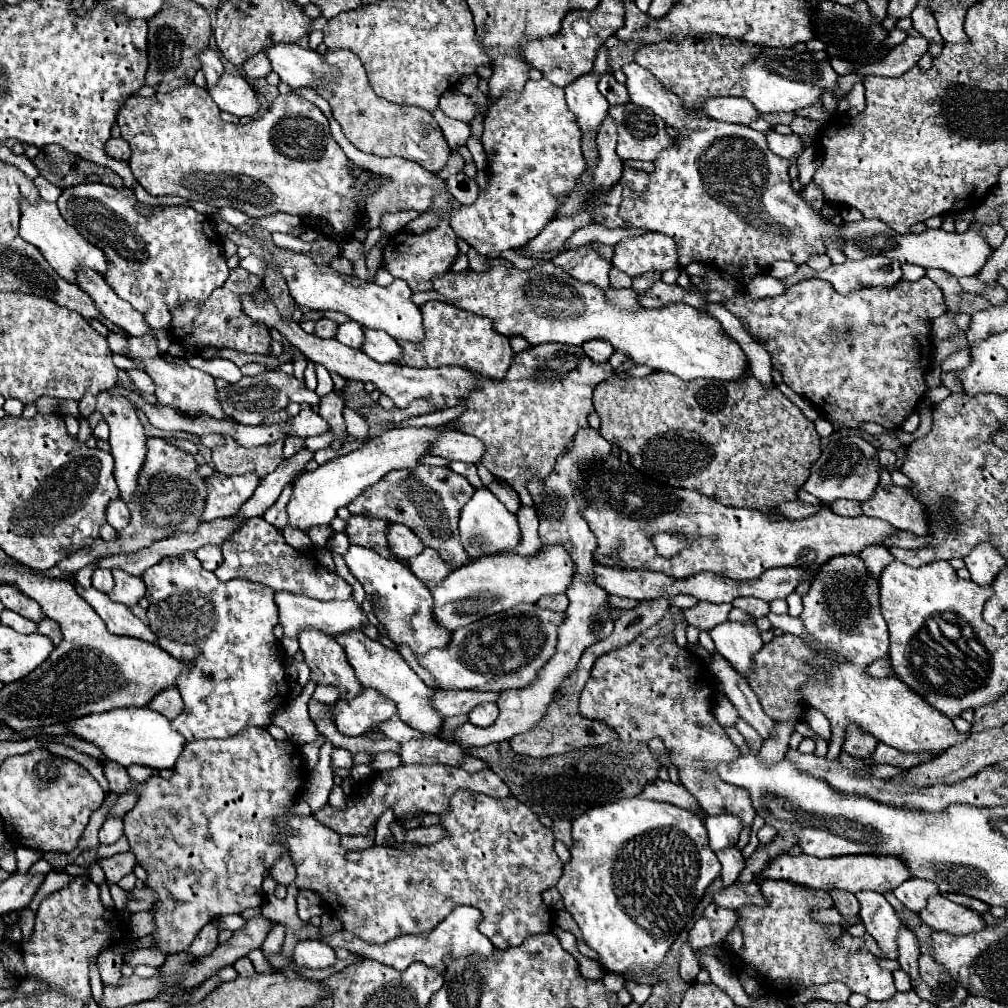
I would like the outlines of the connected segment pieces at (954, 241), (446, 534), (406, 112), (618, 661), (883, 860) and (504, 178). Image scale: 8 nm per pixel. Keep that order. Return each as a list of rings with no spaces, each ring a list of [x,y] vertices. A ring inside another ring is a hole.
[[[861,219],[857,223],[845,223],[841,229],[841,235],[845,237],[845,255],[849,259],[863,259],[869,255],[887,255],[889,259],[895,259],[899,263],[913,263],[921,265],[925,269],[937,267],[943,269],[955,277],[963,275],[977,275],[993,249],[989,247],[987,239],[981,235],[977,227],[969,227],[965,233],[947,233],[943,229],[927,229],[925,233],[909,233],[899,235],[893,233],[883,221],[879,219]]]
[[[419,465],[413,469],[399,469],[387,473],[381,481],[365,489],[355,501],[347,505],[353,515],[363,515],[369,519],[383,519],[391,523],[407,525],[425,547],[437,549],[439,555],[455,565],[463,565],[469,555],[459,541],[459,513],[463,505],[473,497],[475,487],[471,487],[465,477],[453,473],[449,467],[433,467],[433,465]],[[389,495],[397,495],[399,509],[389,505]]]
[[[335,49],[325,53],[325,59],[339,67],[341,77],[331,83],[317,83],[313,89],[323,95],[333,107],[333,117],[339,121],[345,137],[361,151],[373,153],[379,157],[403,157],[423,165],[427,171],[437,173],[445,167],[451,151],[445,143],[445,137],[427,109],[397,105],[375,95],[367,81],[367,73],[353,51]]]
[[[637,637],[633,643],[613,649],[595,661],[591,679],[581,691],[581,713],[611,725],[623,741],[627,741],[627,737],[639,743],[647,743],[651,737],[663,739],[665,747],[673,753],[679,781],[697,797],[703,811],[707,815],[737,815],[743,829],[751,829],[755,811],[749,793],[693,765],[693,759],[719,763],[737,757],[737,747],[711,713],[715,679],[707,665],[699,663],[703,663],[701,657],[687,649],[679,649],[673,639],[657,637],[657,641],[645,641]]]
[[[801,853],[799,857],[791,857],[791,855],[779,855],[775,857],[775,861],[769,861],[767,867],[761,871],[761,879],[787,879],[805,887],[813,887],[813,889],[845,889],[849,893],[857,893],[863,889],[871,889],[871,891],[891,891],[895,887],[899,887],[903,881],[907,881],[911,877],[909,869],[903,865],[901,859],[897,857],[881,857],[881,855],[845,855],[845,857],[831,857],[831,859],[819,859],[819,857],[811,857]]]
[[[545,77],[539,81],[529,79],[521,93],[505,91],[489,105],[483,119],[481,143],[487,153],[489,183],[479,191],[475,203],[449,211],[449,225],[459,239],[467,241],[481,255],[497,255],[505,249],[527,245],[555,217],[561,205],[559,197],[575,189],[577,179],[581,181],[581,175],[587,169],[587,161],[581,153],[581,131],[577,129],[575,117],[565,103],[565,93]]]

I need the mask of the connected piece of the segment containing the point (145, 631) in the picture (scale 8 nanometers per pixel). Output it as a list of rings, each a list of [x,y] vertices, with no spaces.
[[[77,587],[77,593],[95,609],[95,613],[105,621],[107,631],[113,635],[125,635],[125,637],[137,637],[149,643],[157,643],[155,633],[139,621],[125,605],[109,601],[109,597],[97,589],[81,589]]]

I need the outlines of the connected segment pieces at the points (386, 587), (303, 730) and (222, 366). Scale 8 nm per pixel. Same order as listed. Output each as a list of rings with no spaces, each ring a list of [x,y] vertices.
[[[349,545],[343,559],[355,579],[363,585],[367,597],[373,601],[371,605],[375,617],[387,629],[393,643],[407,643],[417,657],[425,655],[433,647],[445,647],[451,635],[449,631],[439,629],[439,625],[433,621],[433,597],[425,583],[417,579],[405,563],[399,559],[385,559],[373,549],[359,545]]]
[[[309,680],[297,699],[289,701],[285,707],[277,709],[277,713],[273,715],[273,725],[279,725],[281,729],[285,729],[289,739],[299,745],[317,741],[319,737],[319,731],[307,711],[307,701],[311,699],[316,687],[317,684]]]
[[[187,353],[185,359],[187,359],[187,363],[189,363],[191,367],[201,369],[201,371],[209,373],[209,375],[215,377],[215,379],[225,379],[227,383],[237,383],[237,381],[241,381],[241,377],[243,377],[241,371],[239,371],[239,367],[237,367],[233,361],[229,361],[229,359],[221,359],[221,357],[205,359],[205,357],[201,357],[199,353]]]

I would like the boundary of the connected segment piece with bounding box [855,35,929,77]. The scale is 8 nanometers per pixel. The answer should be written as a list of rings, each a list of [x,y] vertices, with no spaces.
[[[907,37],[901,45],[893,47],[889,51],[887,57],[883,57],[881,61],[873,63],[873,65],[863,65],[859,67],[855,73],[857,75],[885,75],[885,77],[897,77],[901,73],[905,73],[905,69],[911,69],[913,65],[917,65],[919,57],[927,51],[929,47],[929,39],[923,37]]]

